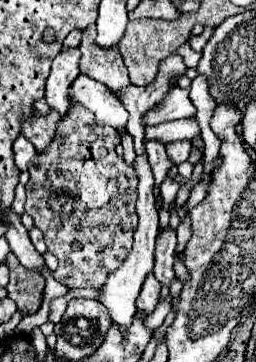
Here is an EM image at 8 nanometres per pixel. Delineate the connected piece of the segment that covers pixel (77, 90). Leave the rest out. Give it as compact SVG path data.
M79 75L71 85L71 103L83 103L95 113L99 125L111 125L117 131L127 123L127 111L115 93L103 83Z

